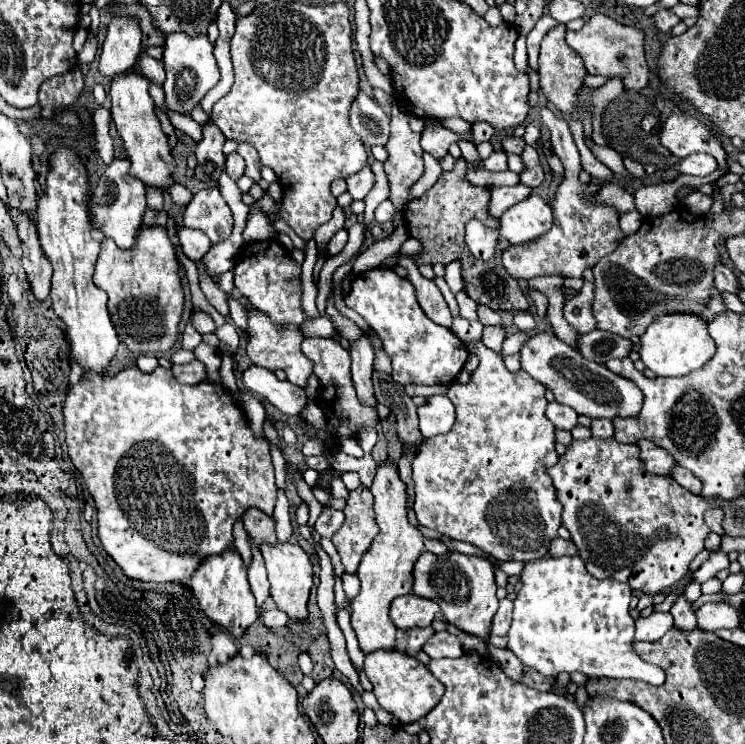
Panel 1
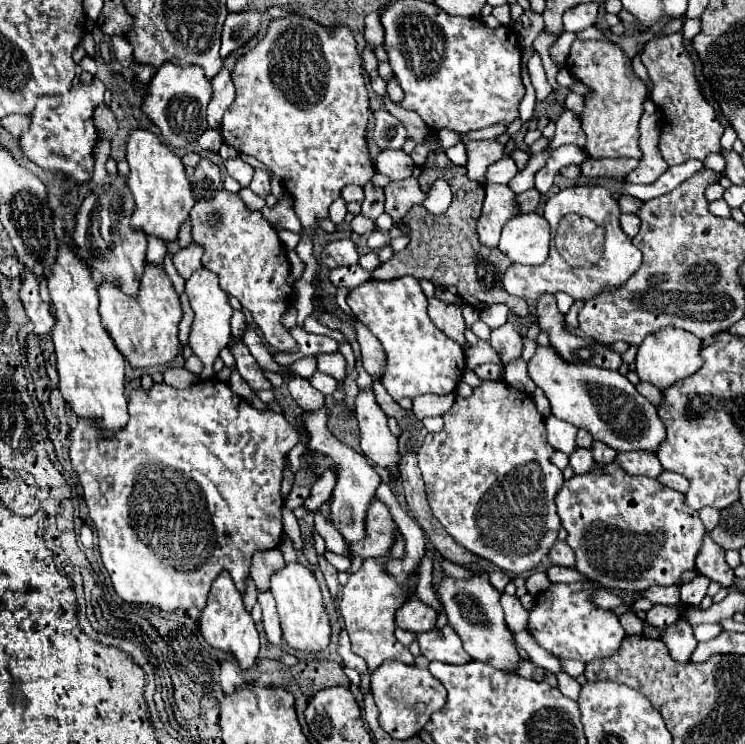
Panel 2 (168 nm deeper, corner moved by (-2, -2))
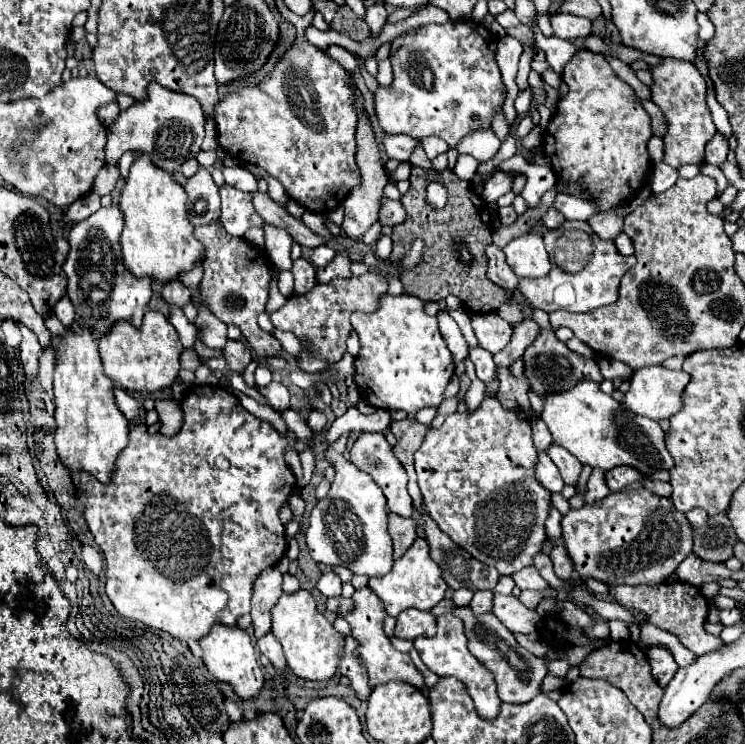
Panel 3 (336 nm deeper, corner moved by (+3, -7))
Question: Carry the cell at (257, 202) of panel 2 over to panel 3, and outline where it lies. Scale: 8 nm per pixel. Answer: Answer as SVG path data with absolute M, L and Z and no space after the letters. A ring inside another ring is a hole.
M223 185L219 189L221 195L221 225L227 231L227 235L243 237L247 229L251 227L263 227L265 221L259 217L259 213L253 207L253 195L243 193L235 187Z

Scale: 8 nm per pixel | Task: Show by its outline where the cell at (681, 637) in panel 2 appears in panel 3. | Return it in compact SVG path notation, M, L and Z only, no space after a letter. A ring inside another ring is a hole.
M651 647L647 651L647 659L649 659L649 665L651 665L651 675L665 689L669 685L669 681L673 679L675 671L679 669L679 665L675 663L675 659L669 651L663 651L663 649L657 649L657 647Z

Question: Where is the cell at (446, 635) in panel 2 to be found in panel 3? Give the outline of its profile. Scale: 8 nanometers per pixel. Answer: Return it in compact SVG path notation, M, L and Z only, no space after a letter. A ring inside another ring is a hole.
M445 613L437 617L437 635L435 637L421 637L415 639L415 649L421 655L421 661L425 663L425 667L433 673L437 673L439 677L455 677L459 679L467 693L473 699L475 711L481 719L495 719L495 715L499 715L499 707L501 707L501 699L497 695L497 683L493 679L493 673L487 671L487 667L483 667L483 663L479 663L477 657L473 657L467 649L467 637L465 637L465 629L463 629L463 621L459 617L455 617L453 613Z

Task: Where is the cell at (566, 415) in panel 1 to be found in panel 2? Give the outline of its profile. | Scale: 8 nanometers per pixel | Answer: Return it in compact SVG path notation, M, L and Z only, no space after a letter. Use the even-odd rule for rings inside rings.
M552 414L546 416L544 422L546 422L546 430L548 430L548 442L556 450L560 450L564 454L572 454L576 450L576 432L578 432L578 428L570 422L554 418Z

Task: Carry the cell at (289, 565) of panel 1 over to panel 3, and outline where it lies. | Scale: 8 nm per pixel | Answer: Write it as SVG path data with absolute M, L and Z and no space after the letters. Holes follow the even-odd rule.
M297 591L293 595L283 593L279 603L271 609L273 629L271 633L283 645L289 669L305 681L329 681L339 669L339 649L345 645L345 637L335 631L323 613L317 611L311 593Z

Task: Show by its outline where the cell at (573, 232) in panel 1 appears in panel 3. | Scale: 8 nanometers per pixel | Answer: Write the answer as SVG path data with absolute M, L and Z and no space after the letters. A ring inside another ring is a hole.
M565 221L563 227L559 227L557 231L547 231L545 233L545 245L547 245L549 255L553 255L553 247L555 247L557 237L560 237L564 231L570 230L581 230L591 235L591 241L593 241L591 261L579 273L565 273L561 267L557 267L553 263L553 269L549 271L549 275L545 275L541 279L519 279L519 293L535 309L543 309L547 313L557 311L557 309L565 309L565 311L573 311L573 313L585 313L585 311L593 311L593 309L603 307L603 305L611 305L611 303L615 303L621 277L635 265L635 257L619 255L619 251L615 249L614 242L601 241L593 233L591 227L587 227L585 221Z

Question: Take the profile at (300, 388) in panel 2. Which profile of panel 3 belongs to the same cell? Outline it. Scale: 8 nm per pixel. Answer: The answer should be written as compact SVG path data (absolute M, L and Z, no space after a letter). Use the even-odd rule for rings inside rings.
M311 411L311 415L307 417L307 423L315 435L323 435L323 431L327 429L327 417L321 411Z

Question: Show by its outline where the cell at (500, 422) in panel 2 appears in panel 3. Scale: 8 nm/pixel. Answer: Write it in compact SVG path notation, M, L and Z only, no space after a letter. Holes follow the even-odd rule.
M485 399L475 413L453 413L453 415L449 415L439 429L431 429L427 433L427 437L423 439L421 447L415 451L415 471L417 471L417 477L419 477L419 487L421 487L421 495L423 495L423 507L435 519L439 529L443 533L447 533L471 557L483 561L485 565L495 567L501 575L513 575L519 569L523 569L527 565L533 565L535 553L539 553L543 543L545 543L545 519L549 517L551 495L547 495L547 491L543 491L543 487L539 487L539 483L535 483L535 479L533 479L535 477L535 473L533 473L535 459L537 459L537 451L535 451L535 445L533 445L533 439L531 439L531 425L527 421L519 421L515 413L503 411L503 407L499 407L497 399Z

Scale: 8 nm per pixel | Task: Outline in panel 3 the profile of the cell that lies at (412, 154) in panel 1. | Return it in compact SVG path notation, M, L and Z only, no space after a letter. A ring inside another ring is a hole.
M385 199L381 203L381 213L379 213L379 221L387 227L395 227L399 223L405 221L405 211L403 211L403 205L401 201L391 201L391 199Z

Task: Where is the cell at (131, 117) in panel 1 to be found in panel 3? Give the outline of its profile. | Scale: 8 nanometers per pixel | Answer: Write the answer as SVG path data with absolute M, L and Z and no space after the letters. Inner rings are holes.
M139 155L135 159L135 163L129 171L129 177L125 181L125 187L121 191L121 199L119 199L119 209L125 215L125 229L121 235L123 265L131 275L149 277L159 283L171 283L171 281L179 281L181 273L191 271L197 263L205 261L205 251L203 251L201 243L195 239L193 225L187 219L185 201L187 201L187 195L185 195L183 187L179 183L175 183L171 175L167 175L165 171L159 171L159 167L155 167L151 163L151 159L147 159L145 155Z

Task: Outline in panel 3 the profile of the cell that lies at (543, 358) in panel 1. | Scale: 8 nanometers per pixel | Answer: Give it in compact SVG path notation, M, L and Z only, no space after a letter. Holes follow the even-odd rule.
M583 379L583 383L571 391L545 397L541 419L547 423L553 443L567 449L583 465L605 471L619 465L629 465L641 475L651 475L659 469L669 471L673 467L673 457L665 447L665 433L659 423L631 415L631 411L623 411L619 401L615 401L611 395L605 395L599 385L591 383L589 379Z

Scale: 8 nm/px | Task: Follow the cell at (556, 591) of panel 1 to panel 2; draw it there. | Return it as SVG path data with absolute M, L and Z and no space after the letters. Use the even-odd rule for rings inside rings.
M580 580L572 584L552 582L542 594L536 596L534 606L528 610L526 632L538 642L540 648L558 660L580 660L588 664L592 660L614 656L626 634L620 626L618 614L612 608L604 610L592 602L596 592L598 584L592 580Z

